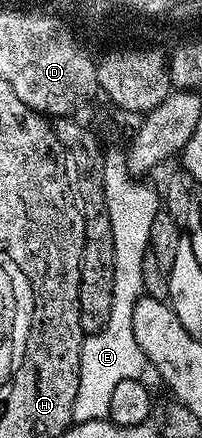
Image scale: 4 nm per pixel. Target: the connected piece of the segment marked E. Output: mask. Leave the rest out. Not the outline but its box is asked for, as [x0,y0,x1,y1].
[72,159,161,422]

